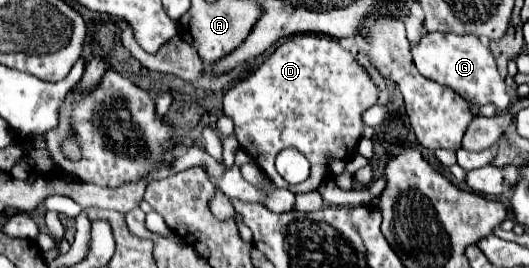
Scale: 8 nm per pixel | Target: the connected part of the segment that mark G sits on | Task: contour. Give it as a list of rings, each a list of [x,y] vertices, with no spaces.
[[[425,33],[419,43],[411,45],[411,53],[413,53],[413,63],[415,63],[415,67],[419,69],[421,75],[425,75],[427,79],[437,81],[439,85],[451,87],[455,93],[459,93],[471,105],[493,103],[497,107],[497,111],[501,111],[501,113],[505,109],[509,109],[511,95],[507,93],[507,85],[505,85],[505,81],[501,79],[501,75],[497,71],[491,49],[481,39],[477,39],[473,35],[455,35],[455,33]]]

